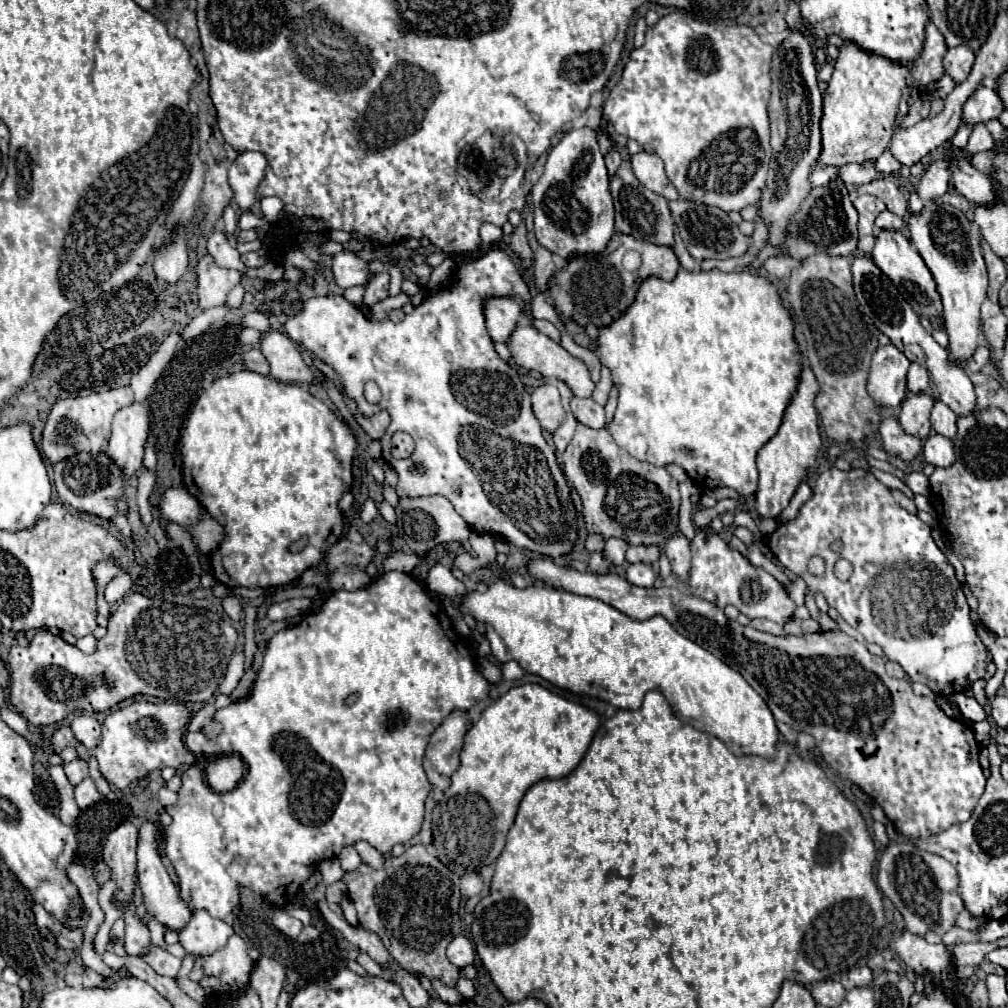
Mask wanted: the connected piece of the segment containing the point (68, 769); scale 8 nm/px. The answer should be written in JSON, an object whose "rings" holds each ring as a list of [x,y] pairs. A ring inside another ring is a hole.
{"rings":[[[77,758],[77,760],[69,762],[69,764],[65,764],[63,768],[65,768],[65,774],[67,774],[67,778],[69,778],[69,782],[71,782],[73,786],[79,784],[79,782],[81,782],[83,778],[87,778],[87,774],[89,774],[87,762],[81,760],[81,758]]]}

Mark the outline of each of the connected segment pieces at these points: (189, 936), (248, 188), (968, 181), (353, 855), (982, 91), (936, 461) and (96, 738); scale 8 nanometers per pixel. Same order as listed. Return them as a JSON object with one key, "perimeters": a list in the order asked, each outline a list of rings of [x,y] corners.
{"perimeters":[[[[195,910],[187,926],[179,932],[179,944],[191,956],[213,954],[221,950],[227,938],[233,934],[233,928],[219,918],[207,914],[207,910]]],[[[243,152],[229,168],[229,186],[233,190],[233,200],[243,212],[247,212],[257,200],[255,192],[263,178],[265,166],[267,166],[267,160],[263,154]]],[[[965,158],[957,160],[953,166],[953,184],[955,190],[975,206],[991,206],[991,202],[995,202],[991,178],[975,170]]],[[[345,846],[337,858],[341,862],[343,870],[355,870],[361,864],[361,858],[353,846]]],[[[979,88],[971,94],[971,98],[965,102],[963,106],[963,120],[969,124],[977,124],[977,122],[987,122],[991,118],[997,118],[1003,112],[1003,102],[999,98],[999,94],[995,94],[995,90],[991,88]]],[[[931,434],[923,446],[923,456],[933,466],[951,466],[955,462],[953,442],[941,434]]],[[[89,714],[75,716],[71,722],[71,730],[73,730],[75,738],[87,748],[95,748],[101,742],[101,724],[97,722],[97,718],[93,718]]]]}

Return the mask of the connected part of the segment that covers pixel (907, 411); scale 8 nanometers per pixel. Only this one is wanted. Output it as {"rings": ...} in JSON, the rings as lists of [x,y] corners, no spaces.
{"rings":[[[925,392],[907,396],[899,408],[899,414],[897,414],[903,430],[911,436],[925,440],[929,436],[929,430],[931,430],[929,414],[931,414],[933,404],[935,404],[935,398],[925,394]]]}

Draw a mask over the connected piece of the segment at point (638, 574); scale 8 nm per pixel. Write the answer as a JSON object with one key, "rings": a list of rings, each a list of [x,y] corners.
{"rings":[[[631,564],[627,568],[627,582],[635,584],[635,586],[641,586],[641,588],[651,588],[653,582],[655,582],[655,572],[651,566],[647,564]]]}

